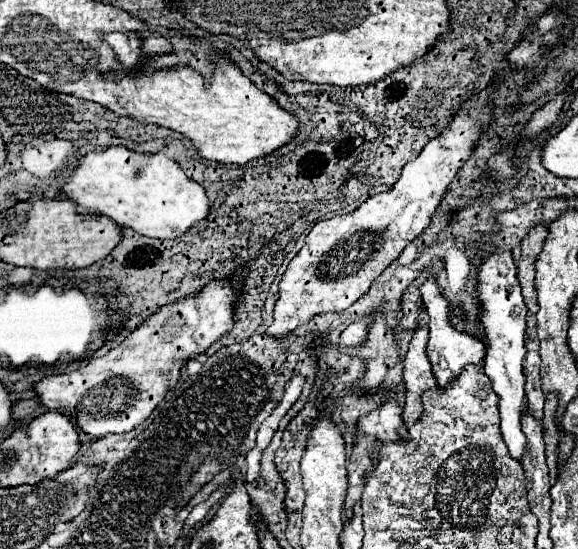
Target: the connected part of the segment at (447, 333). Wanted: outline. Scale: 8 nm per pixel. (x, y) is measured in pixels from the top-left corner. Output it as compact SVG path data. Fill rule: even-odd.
M429 276L423 286L419 288L421 290L421 298L425 302L425 308L427 308L427 314L429 314L429 340L427 340L427 356L433 364L433 374L435 374L435 380L439 386L447 386L449 382L453 382L457 378L457 374L461 374L461 370L467 366L467 364L477 364L481 366L483 364L483 356L485 356L485 344L471 336L469 332L461 332L453 326L453 318L459 316L461 320L465 320L465 312L459 308L459 306L453 306L447 298L443 298L441 294L441 288L435 280L435 276Z

